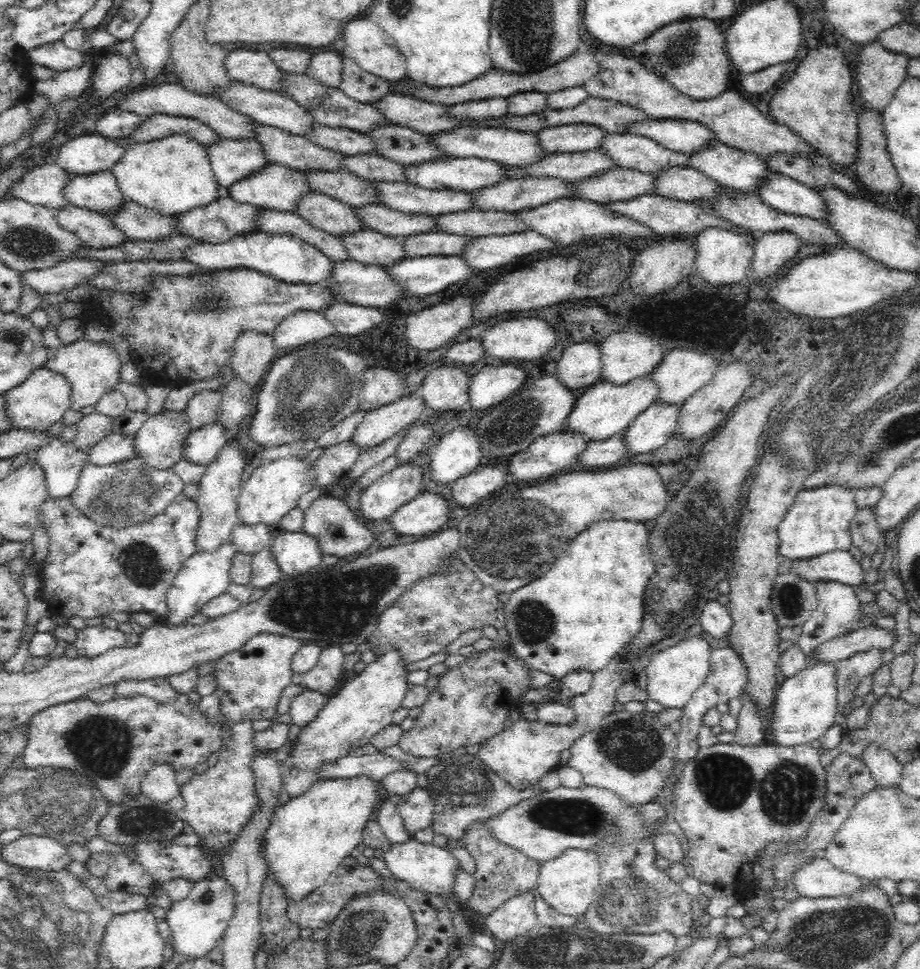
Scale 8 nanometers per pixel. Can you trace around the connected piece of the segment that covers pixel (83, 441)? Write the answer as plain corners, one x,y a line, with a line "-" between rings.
96,412
87,414
76,423
77,432
72,441
78,450
90,450
103,438
106,438
108,434
114,432
113,423
114,419
112,417

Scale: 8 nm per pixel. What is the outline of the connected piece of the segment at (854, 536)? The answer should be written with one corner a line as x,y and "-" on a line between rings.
874,508
858,509
850,522
850,531
853,546
860,549
865,555
872,557
878,549
881,533
875,523

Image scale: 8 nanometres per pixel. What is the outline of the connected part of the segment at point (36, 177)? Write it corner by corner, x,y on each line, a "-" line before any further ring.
55,163
38,165
24,174
10,189
6,198
18,198
32,206
60,209
68,205
62,188
71,180
69,174

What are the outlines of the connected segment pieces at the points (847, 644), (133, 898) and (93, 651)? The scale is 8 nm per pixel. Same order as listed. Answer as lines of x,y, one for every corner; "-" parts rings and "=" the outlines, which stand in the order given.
872,625
870,627
860,627
850,630
849,633
842,634
840,637
830,638
813,650
813,659
818,663
832,663
850,659
854,654
867,652
872,648
880,650
890,650
896,638
896,633
884,631
=
72,861
67,866
67,870
92,890
98,902
102,905
102,908
112,911
115,915
142,910
147,904
146,897
142,894
130,894
108,890
107,886
103,884
103,880
95,877
85,865
80,862
=
103,625
85,626
77,630
76,638
72,642
79,657
86,659
98,658
114,647
138,646
140,635
130,631
124,633
119,629
110,629

